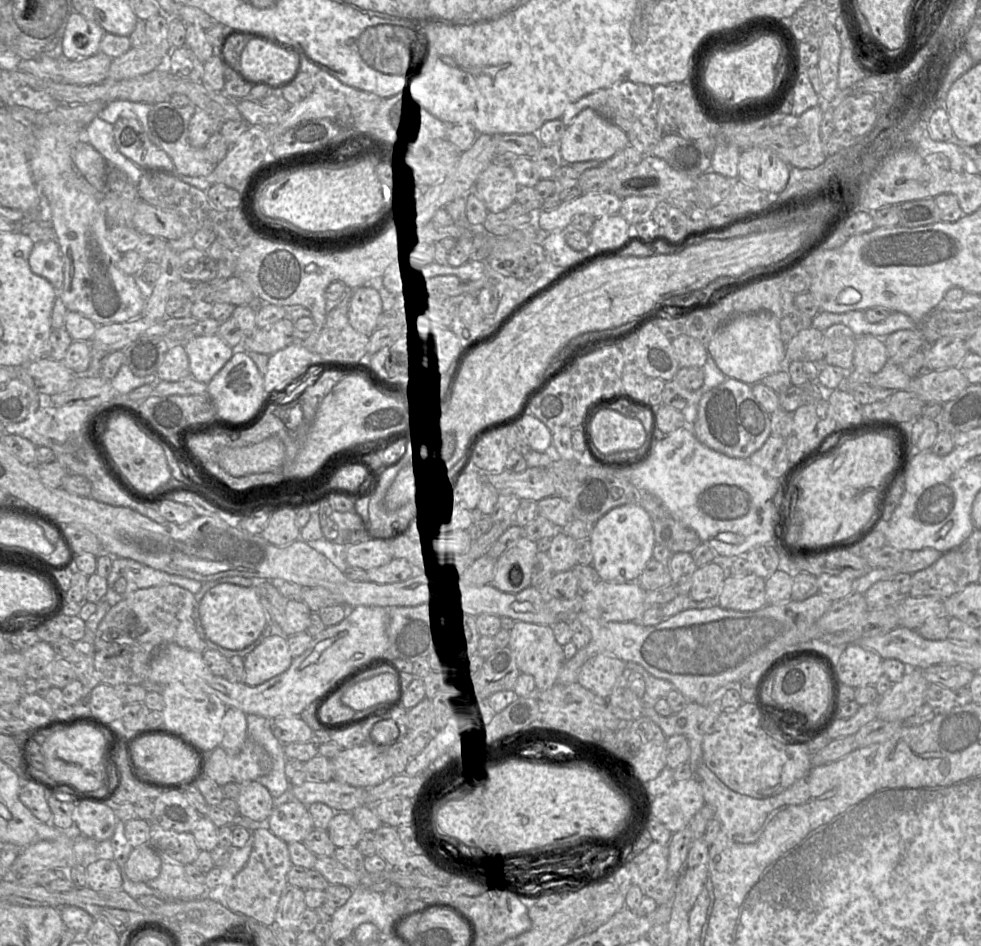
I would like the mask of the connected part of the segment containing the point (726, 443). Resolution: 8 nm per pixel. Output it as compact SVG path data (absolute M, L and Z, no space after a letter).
M727 378L700 399L698 415L691 426L705 446L727 456L748 459L771 435L771 413L754 396L750 384Z

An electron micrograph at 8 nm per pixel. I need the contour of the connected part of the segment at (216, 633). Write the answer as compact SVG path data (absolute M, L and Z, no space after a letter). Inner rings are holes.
M230 584L218 585L203 596L199 606L200 622L205 635L228 651L240 651L251 645L269 625L269 617L252 588Z

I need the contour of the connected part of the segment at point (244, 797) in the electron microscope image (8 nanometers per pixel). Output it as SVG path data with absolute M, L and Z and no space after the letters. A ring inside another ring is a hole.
M258 781L241 785L236 802L240 815L259 824L266 823L274 808L274 798Z

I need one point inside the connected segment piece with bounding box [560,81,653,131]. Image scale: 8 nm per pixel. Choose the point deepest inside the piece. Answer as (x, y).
(623, 103)

